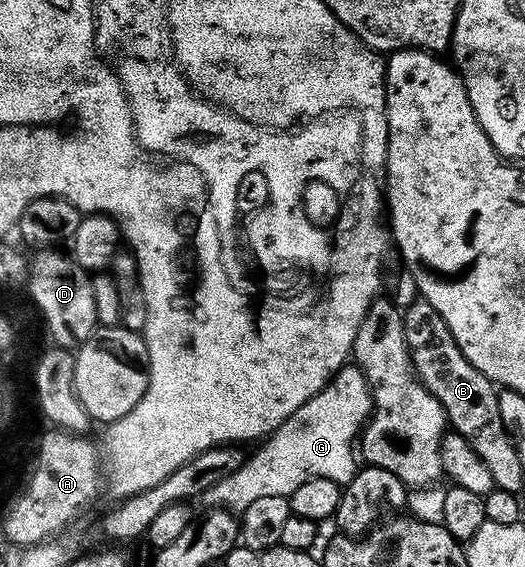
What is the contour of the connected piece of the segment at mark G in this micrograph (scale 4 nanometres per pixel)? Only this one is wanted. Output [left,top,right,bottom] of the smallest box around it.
[199,364,372,514]

